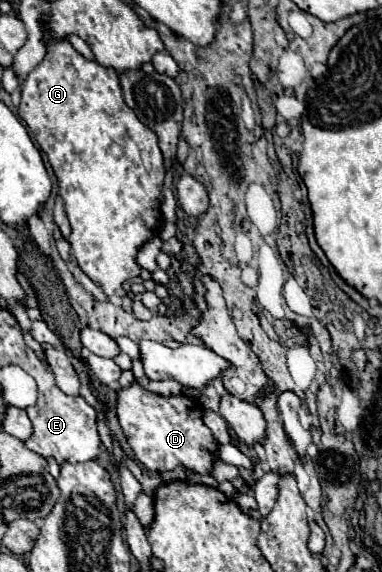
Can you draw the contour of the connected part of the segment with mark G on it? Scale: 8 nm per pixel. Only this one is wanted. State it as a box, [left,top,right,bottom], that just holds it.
[19,35,165,297]

